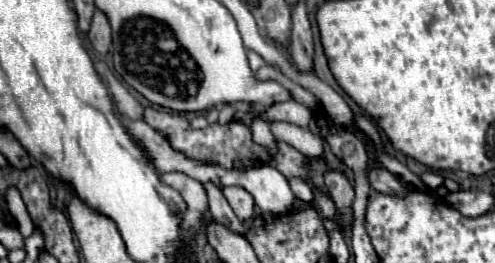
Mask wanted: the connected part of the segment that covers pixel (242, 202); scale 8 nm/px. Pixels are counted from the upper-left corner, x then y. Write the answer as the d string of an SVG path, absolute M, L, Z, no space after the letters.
M222 187L222 193L228 199L230 207L234 209L234 213L240 221L248 223L254 217L254 199L246 189L242 189L242 187Z

